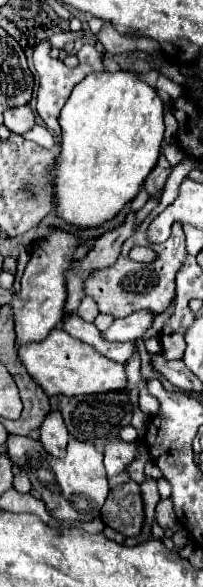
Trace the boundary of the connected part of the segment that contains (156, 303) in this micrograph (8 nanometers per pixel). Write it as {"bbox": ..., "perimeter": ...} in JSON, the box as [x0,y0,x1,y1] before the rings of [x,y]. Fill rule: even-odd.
{"bbox":[84,223,186,317],"perimeter":[[[174,223],[170,239],[166,239],[164,243],[152,245],[152,249],[156,251],[154,261],[136,263],[128,257],[130,247],[124,241],[120,257],[112,267],[108,267],[108,273],[94,271],[88,275],[88,279],[84,281],[84,287],[86,287],[84,291],[86,291],[86,295],[94,297],[100,313],[110,313],[114,317],[128,317],[130,313],[140,311],[140,309],[150,309],[154,313],[162,313],[170,307],[170,303],[174,299],[174,289],[176,289],[176,285],[174,285],[176,271],[182,267],[182,261],[186,261],[186,237],[182,233],[182,225]]]}

